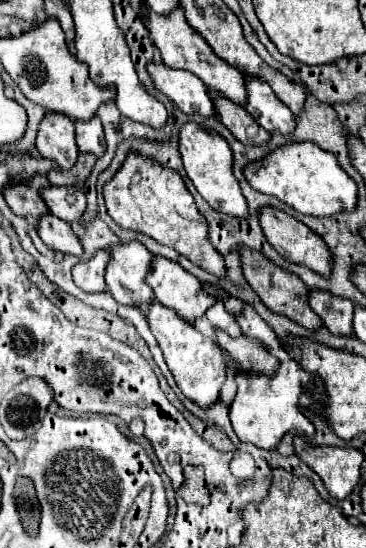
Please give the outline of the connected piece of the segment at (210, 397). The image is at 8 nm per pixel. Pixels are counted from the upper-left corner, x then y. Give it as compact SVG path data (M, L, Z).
M153 300L149 304L149 308L145 310L145 318L147 318L147 324L149 324L153 336L159 342L159 348L163 350L165 362L167 362L177 386L181 388L181 392L187 398L191 398L193 402L197 402L201 408L211 406L219 398L219 390L221 390L221 386L225 382L225 374L227 374L227 366L225 366L219 346L211 338L197 332L193 324L189 324L187 320L177 316L177 312L173 308L165 308L157 300Z

